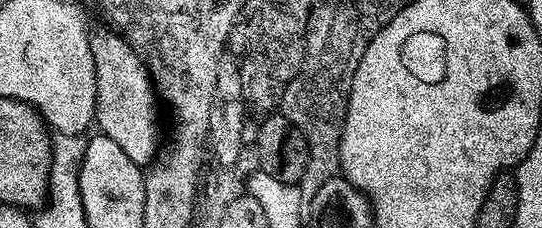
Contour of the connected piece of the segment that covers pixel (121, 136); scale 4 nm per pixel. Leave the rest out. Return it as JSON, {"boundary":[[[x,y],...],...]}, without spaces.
{"boundary":[[[112,29],[92,31],[89,34],[91,56],[95,62],[97,81],[97,116],[95,126],[106,134],[135,164],[145,168],[154,161],[157,150],[157,106],[153,79],[144,62],[126,44],[125,39]]]}

